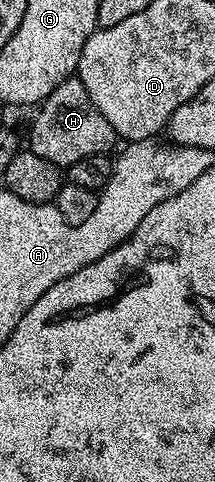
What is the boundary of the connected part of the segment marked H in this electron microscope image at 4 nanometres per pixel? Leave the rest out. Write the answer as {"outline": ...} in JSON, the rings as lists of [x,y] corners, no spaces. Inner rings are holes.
{"outline":[[[78,77],[61,81],[36,111],[39,112],[31,123],[29,150],[60,169],[71,167],[84,157],[107,155],[110,147],[117,143],[113,125],[109,125],[109,121],[101,117],[101,109],[89,101],[89,93],[85,93],[85,85],[81,85]]]}

